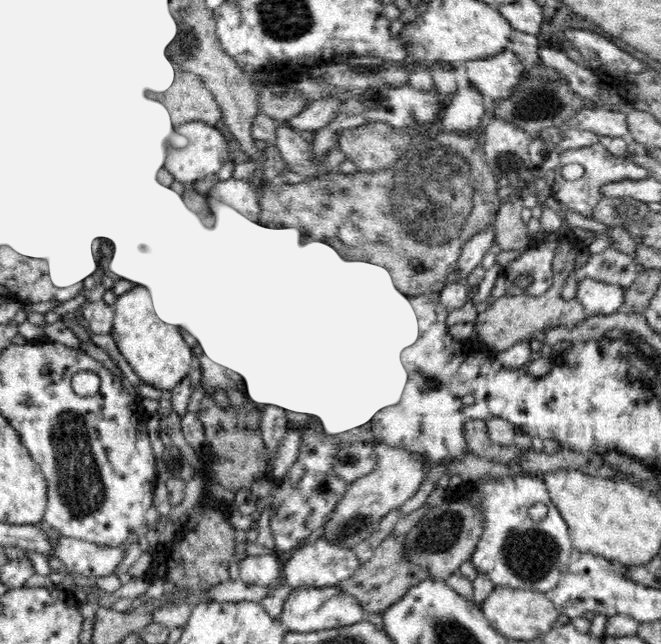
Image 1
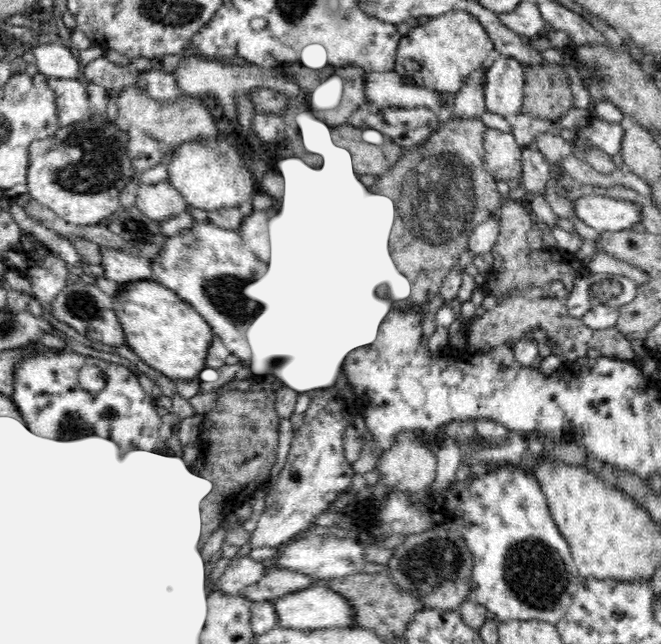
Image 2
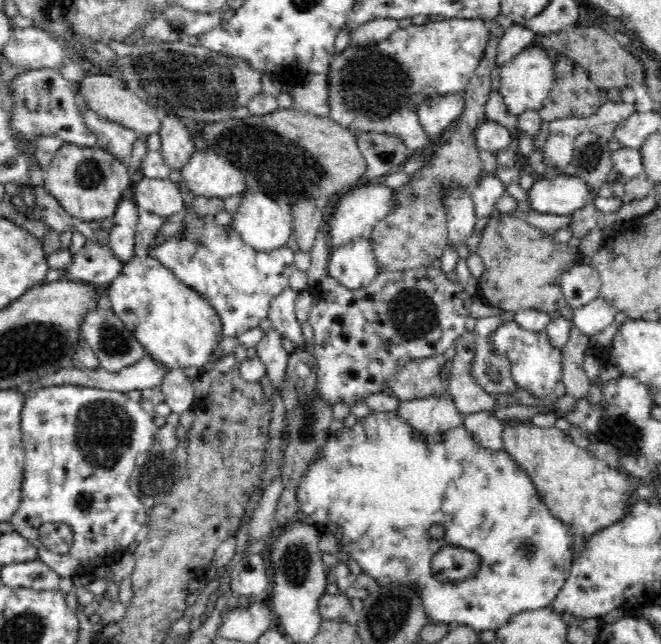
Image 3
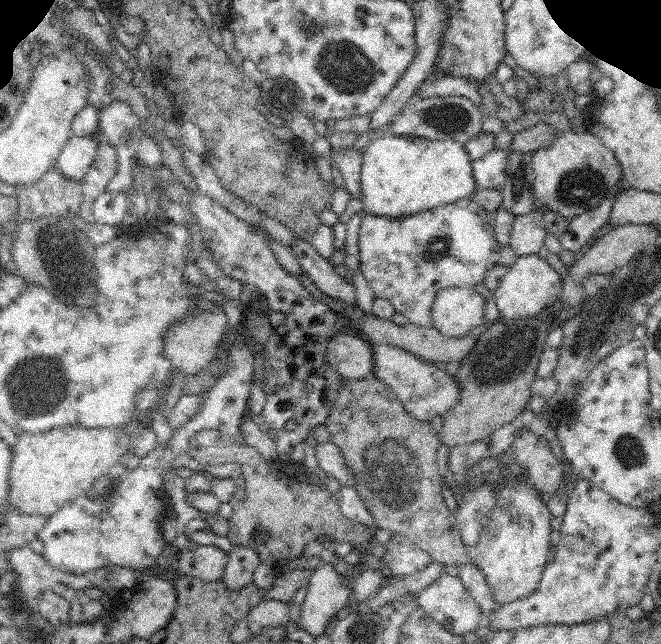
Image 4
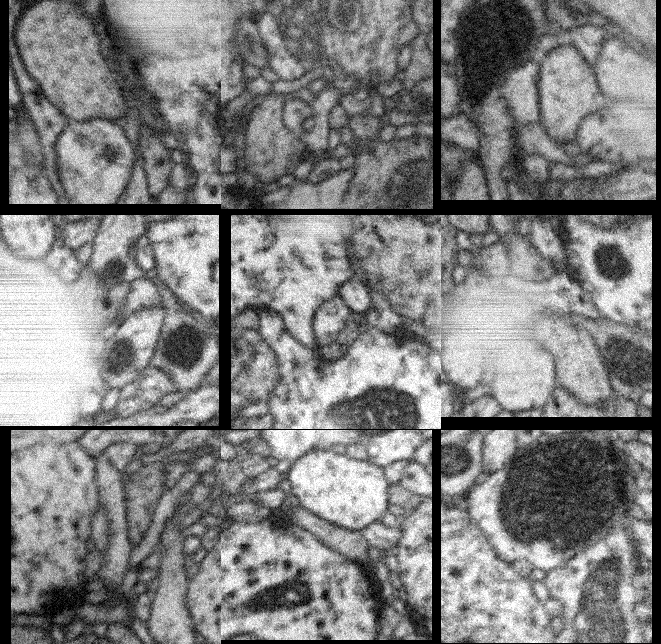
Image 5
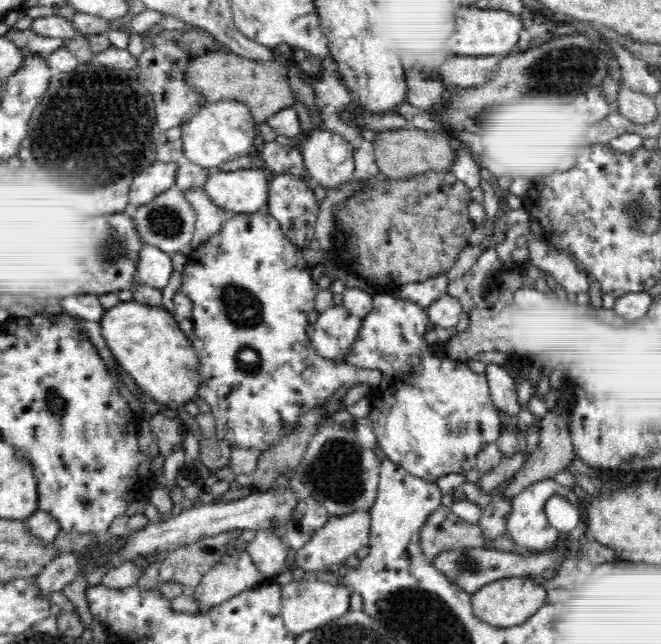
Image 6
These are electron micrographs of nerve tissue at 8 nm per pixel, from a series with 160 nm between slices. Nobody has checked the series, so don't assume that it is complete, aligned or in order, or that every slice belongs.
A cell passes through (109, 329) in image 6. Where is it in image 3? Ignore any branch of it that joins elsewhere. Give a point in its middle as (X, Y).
(178, 326)

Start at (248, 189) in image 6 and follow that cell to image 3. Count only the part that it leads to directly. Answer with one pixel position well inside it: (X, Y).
(264, 224)

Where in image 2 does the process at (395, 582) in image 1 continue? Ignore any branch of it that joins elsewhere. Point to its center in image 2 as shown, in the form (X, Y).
(385, 608)

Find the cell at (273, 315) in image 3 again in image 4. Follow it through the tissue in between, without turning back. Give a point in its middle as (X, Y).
(321, 273)

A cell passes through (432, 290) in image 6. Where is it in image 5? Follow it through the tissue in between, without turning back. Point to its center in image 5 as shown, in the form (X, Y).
(331, 188)

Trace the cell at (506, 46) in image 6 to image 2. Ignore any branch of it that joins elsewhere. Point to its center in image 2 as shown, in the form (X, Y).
(441, 56)

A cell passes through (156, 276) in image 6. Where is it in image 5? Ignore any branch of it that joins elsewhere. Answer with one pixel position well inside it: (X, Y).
(415, 479)

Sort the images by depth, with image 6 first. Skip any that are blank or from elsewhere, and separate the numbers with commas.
6, 5, 1, 2, 4, 3

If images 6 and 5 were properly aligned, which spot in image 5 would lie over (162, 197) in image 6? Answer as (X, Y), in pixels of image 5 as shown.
(480, 448)

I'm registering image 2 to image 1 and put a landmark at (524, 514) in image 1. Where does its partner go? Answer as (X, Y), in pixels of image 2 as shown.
(532, 531)

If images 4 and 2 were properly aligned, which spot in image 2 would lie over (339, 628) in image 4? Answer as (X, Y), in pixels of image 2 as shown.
(592, 184)

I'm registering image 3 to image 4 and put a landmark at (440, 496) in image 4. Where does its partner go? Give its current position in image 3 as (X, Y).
(432, 143)

